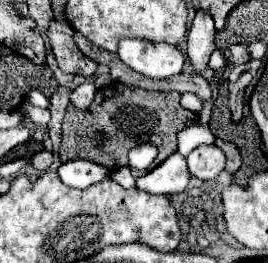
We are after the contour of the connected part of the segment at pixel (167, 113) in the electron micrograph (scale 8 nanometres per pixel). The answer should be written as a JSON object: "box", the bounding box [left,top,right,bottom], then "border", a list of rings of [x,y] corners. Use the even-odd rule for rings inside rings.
{"box":[60,84,198,170],"border":[[[114,84],[114,86],[108,86],[108,88],[98,88],[96,94],[94,94],[94,100],[92,104],[82,110],[82,108],[72,108],[68,104],[66,108],[66,114],[64,114],[64,122],[62,122],[62,146],[60,146],[60,160],[62,162],[68,162],[68,160],[74,160],[74,158],[88,158],[92,162],[100,162],[104,164],[106,168],[110,170],[116,170],[118,166],[128,166],[128,150],[138,146],[138,144],[144,144],[144,142],[150,142],[158,148],[158,158],[150,164],[148,170],[154,170],[158,164],[162,164],[172,152],[176,152],[178,148],[178,142],[176,142],[176,134],[190,126],[190,124],[196,124],[198,122],[198,114],[186,110],[180,106],[180,94],[178,92],[146,92],[146,90],[130,90],[126,88],[124,84]],[[96,132],[106,132],[106,144],[100,148],[98,144],[94,144],[92,136]]]}

